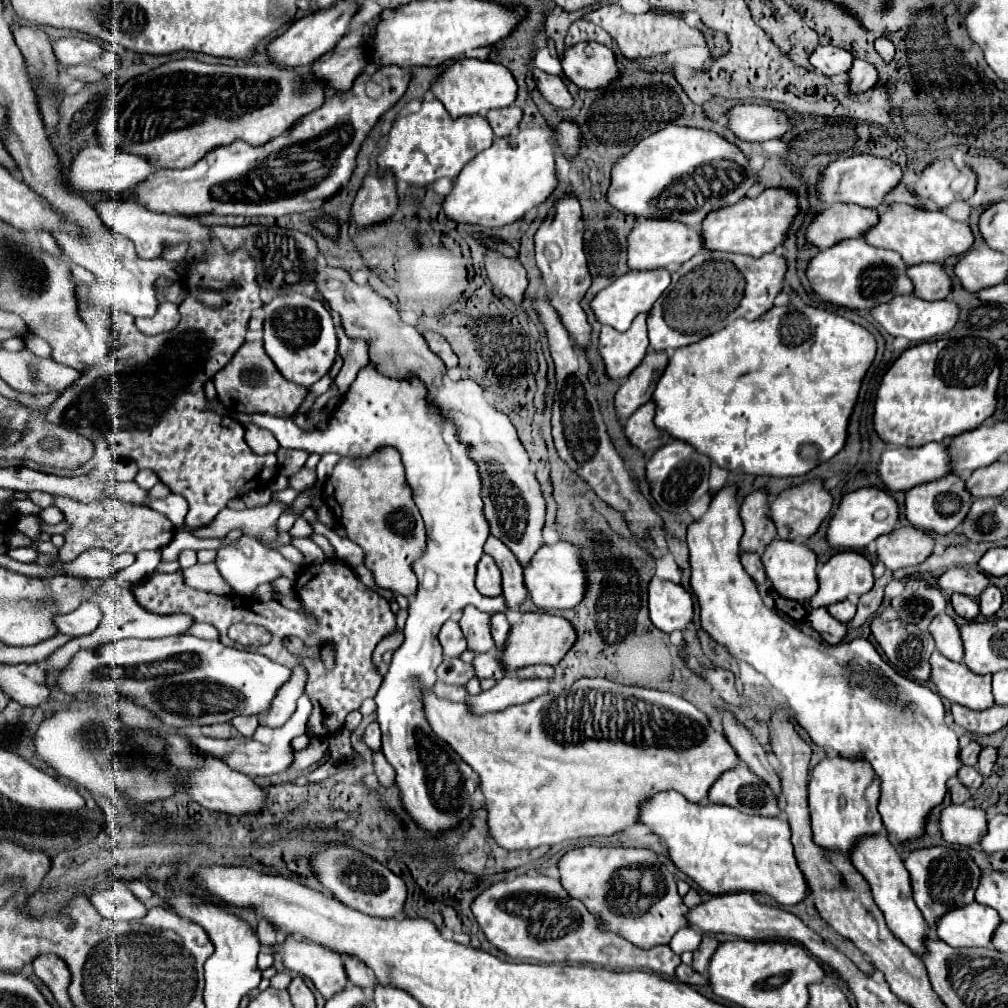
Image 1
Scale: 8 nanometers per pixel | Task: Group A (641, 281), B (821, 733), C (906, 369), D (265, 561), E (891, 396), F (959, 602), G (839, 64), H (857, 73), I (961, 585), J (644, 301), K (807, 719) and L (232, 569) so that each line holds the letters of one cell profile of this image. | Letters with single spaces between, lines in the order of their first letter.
A J
B K
C E
D L
F
G
H
I

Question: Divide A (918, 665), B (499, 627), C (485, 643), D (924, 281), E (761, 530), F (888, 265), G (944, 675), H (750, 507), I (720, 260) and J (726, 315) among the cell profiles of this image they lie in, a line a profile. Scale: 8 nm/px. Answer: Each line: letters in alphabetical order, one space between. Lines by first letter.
A
B
C
D
E H
F
G
I J

